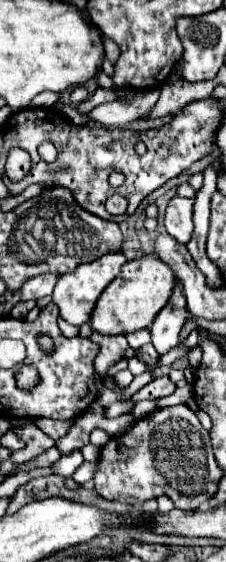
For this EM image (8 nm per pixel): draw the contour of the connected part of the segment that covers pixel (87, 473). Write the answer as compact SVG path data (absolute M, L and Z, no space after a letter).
M83 462L77 470L75 470L75 474L71 476L79 486L83 486L85 482L89 482L91 478L93 478L93 474L95 474L95 462Z

